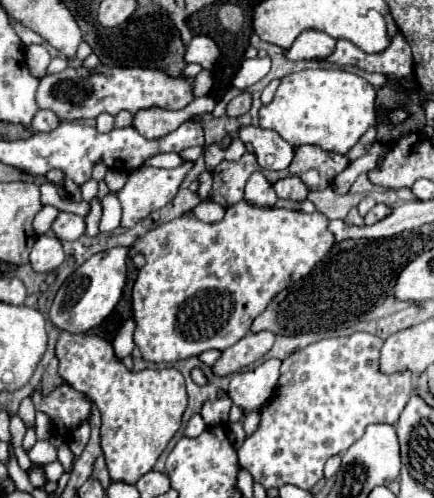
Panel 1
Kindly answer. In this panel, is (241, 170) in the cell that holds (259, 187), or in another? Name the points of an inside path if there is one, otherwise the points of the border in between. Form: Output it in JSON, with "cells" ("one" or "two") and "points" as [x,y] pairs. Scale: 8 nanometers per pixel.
{"cells":"two","points":[[244,200],[244,189],[246,182],[248,181],[252,173],[261,170]]}

